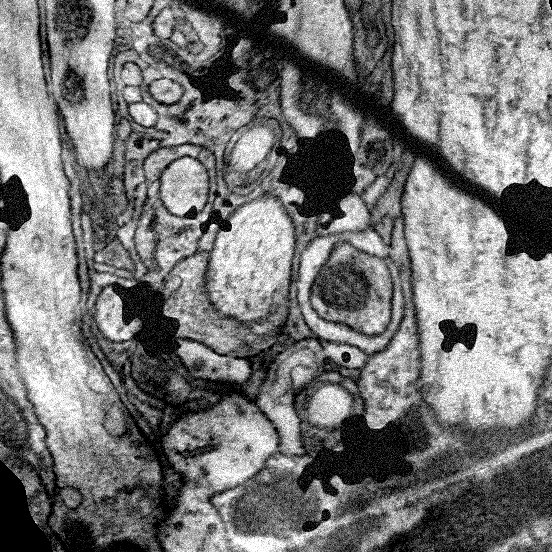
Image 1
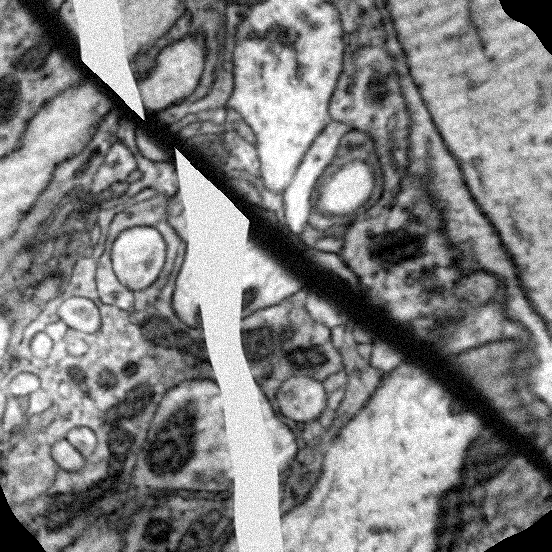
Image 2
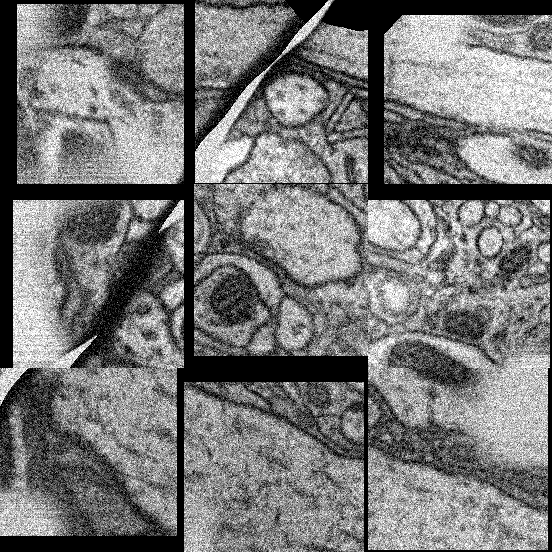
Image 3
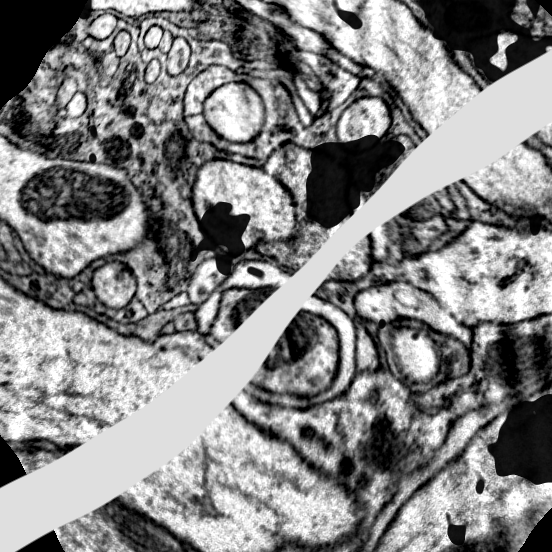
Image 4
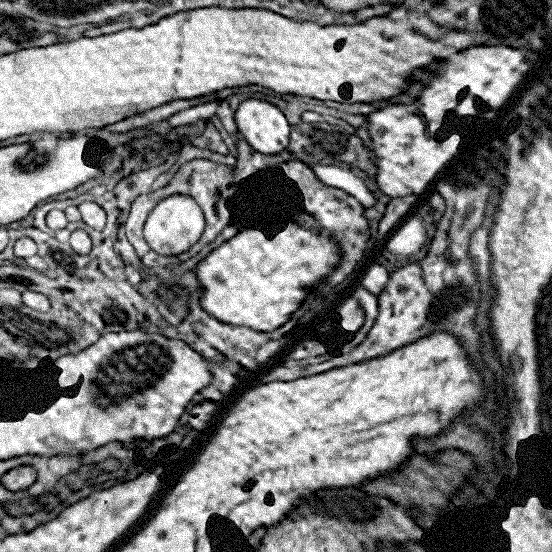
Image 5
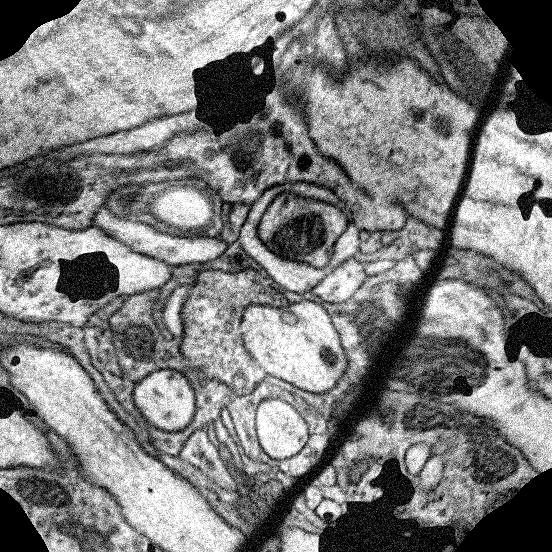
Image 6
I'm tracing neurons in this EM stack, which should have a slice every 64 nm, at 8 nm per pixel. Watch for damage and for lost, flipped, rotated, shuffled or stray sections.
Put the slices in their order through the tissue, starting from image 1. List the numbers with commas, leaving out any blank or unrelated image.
1, 3, 5, 4, 6, 2

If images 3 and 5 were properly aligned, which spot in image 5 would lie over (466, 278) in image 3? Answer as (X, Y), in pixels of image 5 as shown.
(108, 275)

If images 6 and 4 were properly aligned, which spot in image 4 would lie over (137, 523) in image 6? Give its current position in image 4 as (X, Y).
(392, 7)

